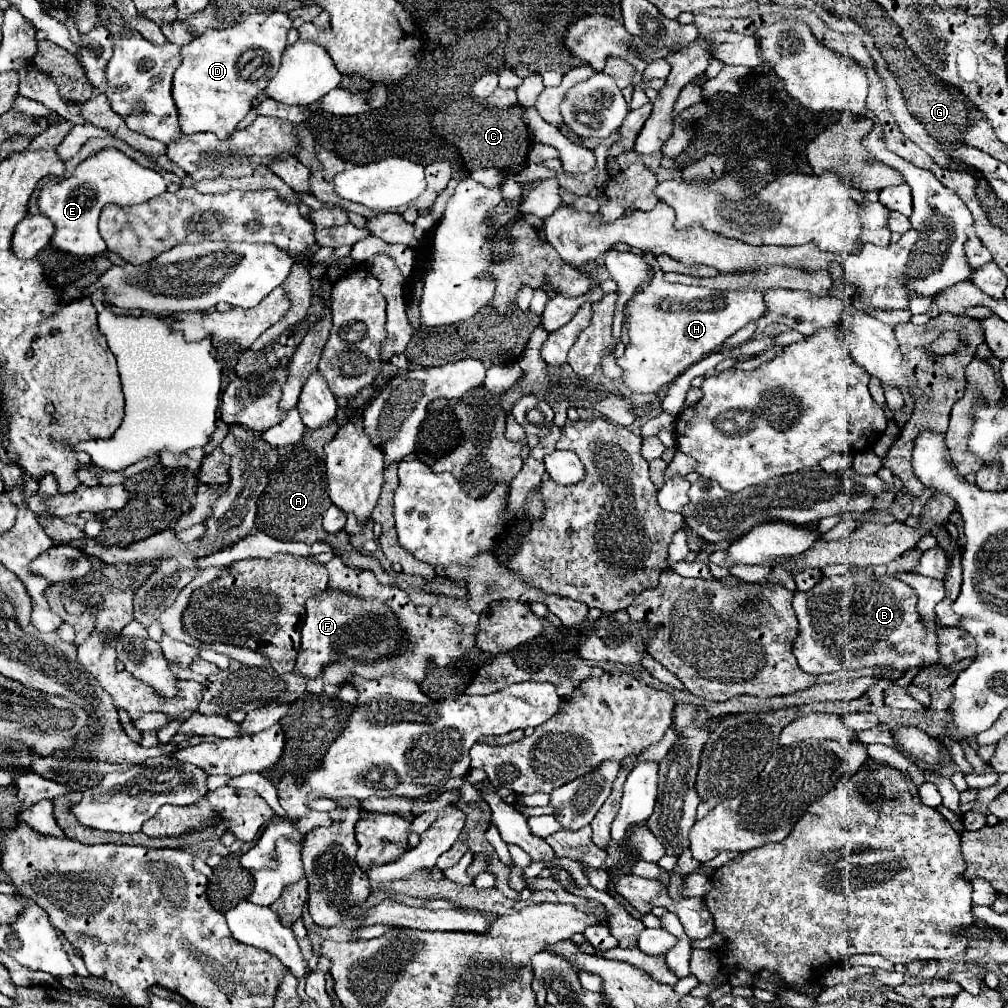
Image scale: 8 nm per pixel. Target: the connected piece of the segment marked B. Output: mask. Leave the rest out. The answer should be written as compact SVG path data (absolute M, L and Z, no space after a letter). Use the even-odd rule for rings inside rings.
M853 572L853 574L843 574L843 576L831 576L831 578L821 578L815 588L811 588L809 592L795 592L795 598L793 598L793 608L795 608L795 614L797 614L797 620L799 620L799 636L795 638L793 642L793 654L799 662L799 666L803 668L803 672L809 672L809 674L831 674L831 672L839 672L839 670L859 670L859 668L875 668L875 666L895 666L895 670L909 670L909 668L915 668L915 666L931 666L931 664L937 664L939 662L939 654L937 654L937 630L939 630L939 624L935 630L929 630L925 628L921 622L919 622L919 616L917 616L917 596L913 592L911 586L907 586L905 582L897 580L897 578L887 578L887 576L881 576L877 580L877 576L873 574L863 574L863 572Z

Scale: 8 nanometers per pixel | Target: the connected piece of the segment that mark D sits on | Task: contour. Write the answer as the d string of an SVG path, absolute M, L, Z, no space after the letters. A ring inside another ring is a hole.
M285 12L271 14L249 14L241 22L223 30L207 30L193 42L183 46L183 60L173 76L173 100L179 110L181 126L185 134L215 132L221 140L227 140L237 124L247 116L253 100L263 94L269 80L277 74L281 66L281 56L287 42L287 32L291 28L291 18Z

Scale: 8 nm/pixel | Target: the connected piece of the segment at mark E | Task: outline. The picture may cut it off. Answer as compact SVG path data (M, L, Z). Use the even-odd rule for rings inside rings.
M103 148L85 158L75 172L59 184L49 184L39 194L39 212L55 224L51 246L77 258L101 254L105 240L99 234L97 220L105 204L139 204L163 194L167 188L163 176L151 168L141 166L117 148Z

